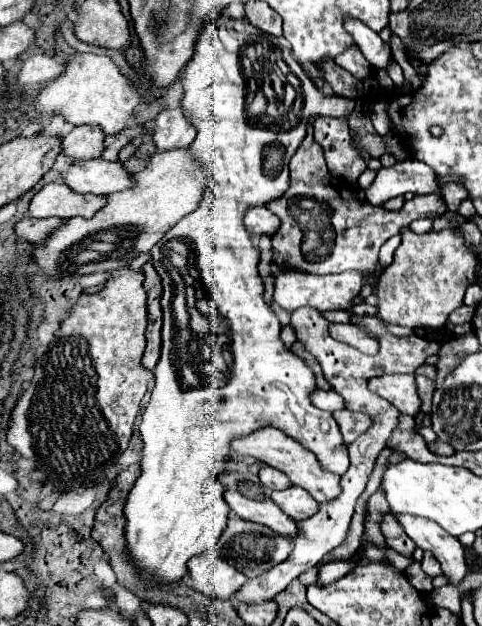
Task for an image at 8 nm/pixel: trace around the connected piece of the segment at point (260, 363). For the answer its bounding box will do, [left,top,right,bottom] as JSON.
[124,16,356,582]

